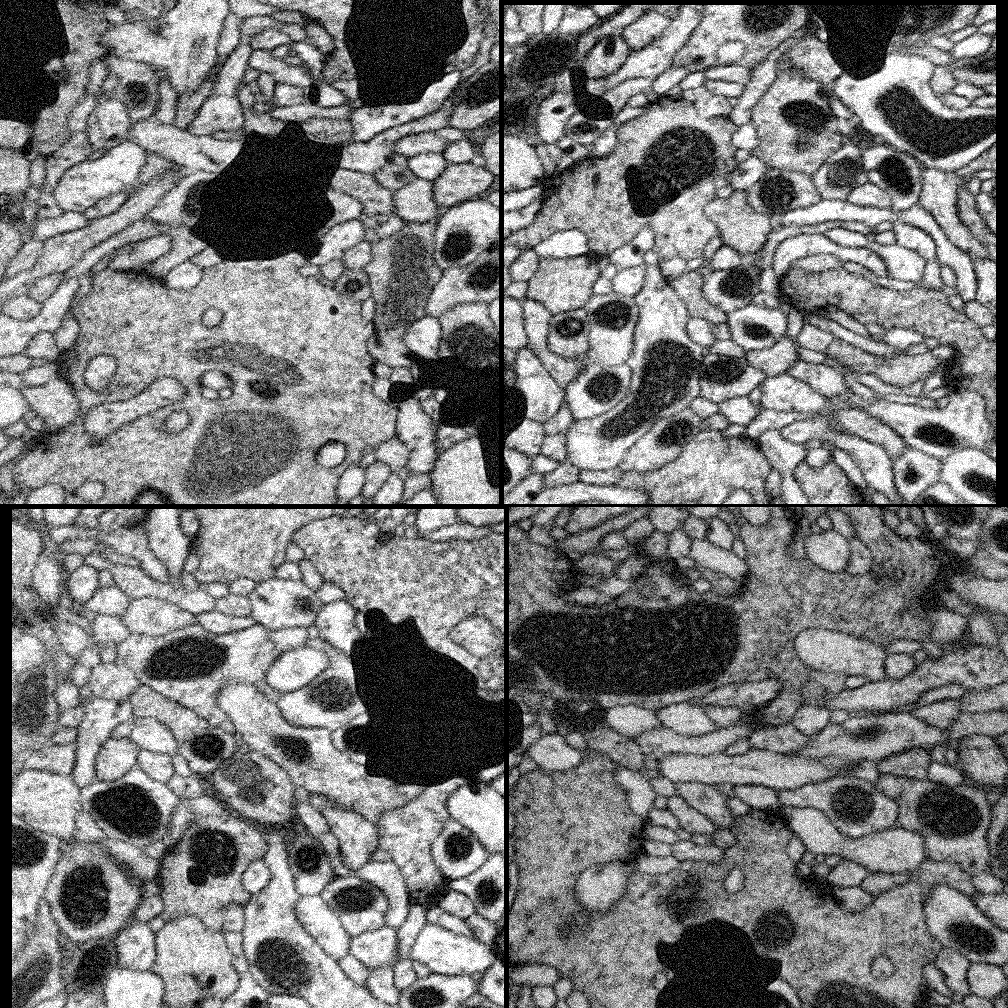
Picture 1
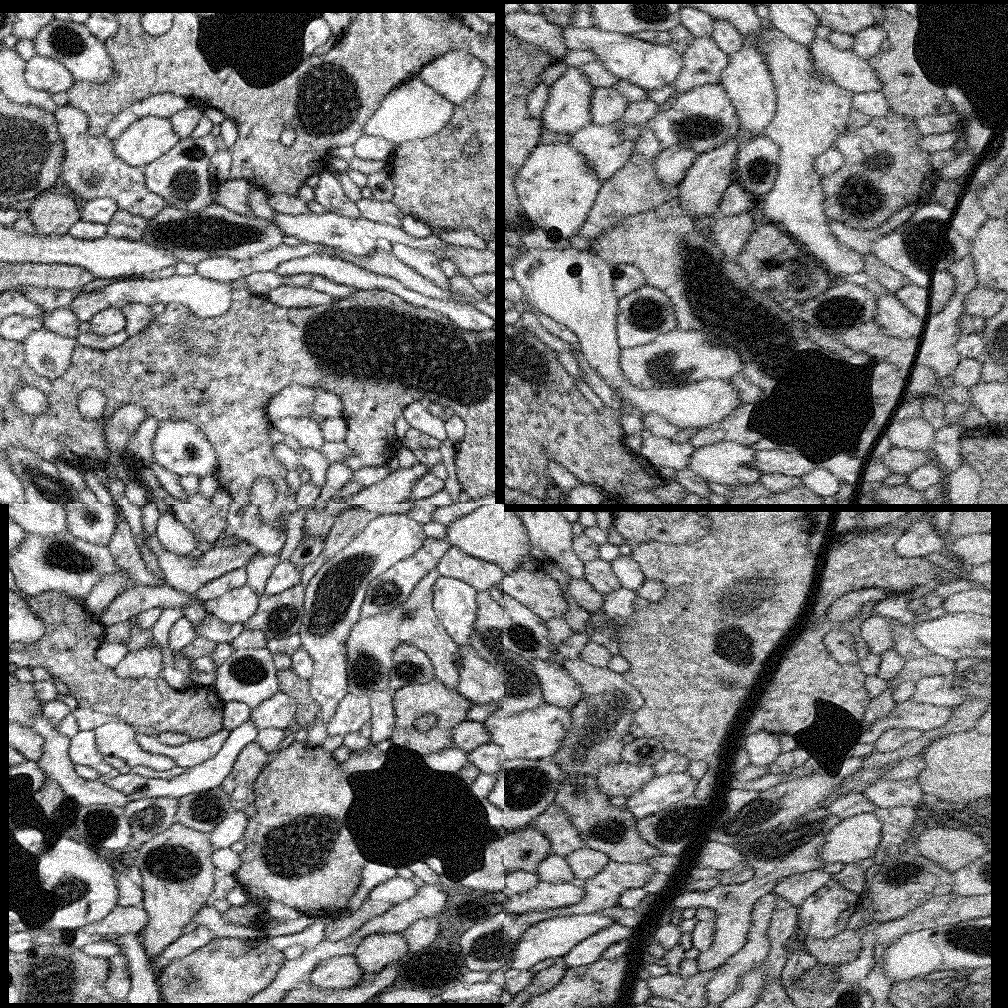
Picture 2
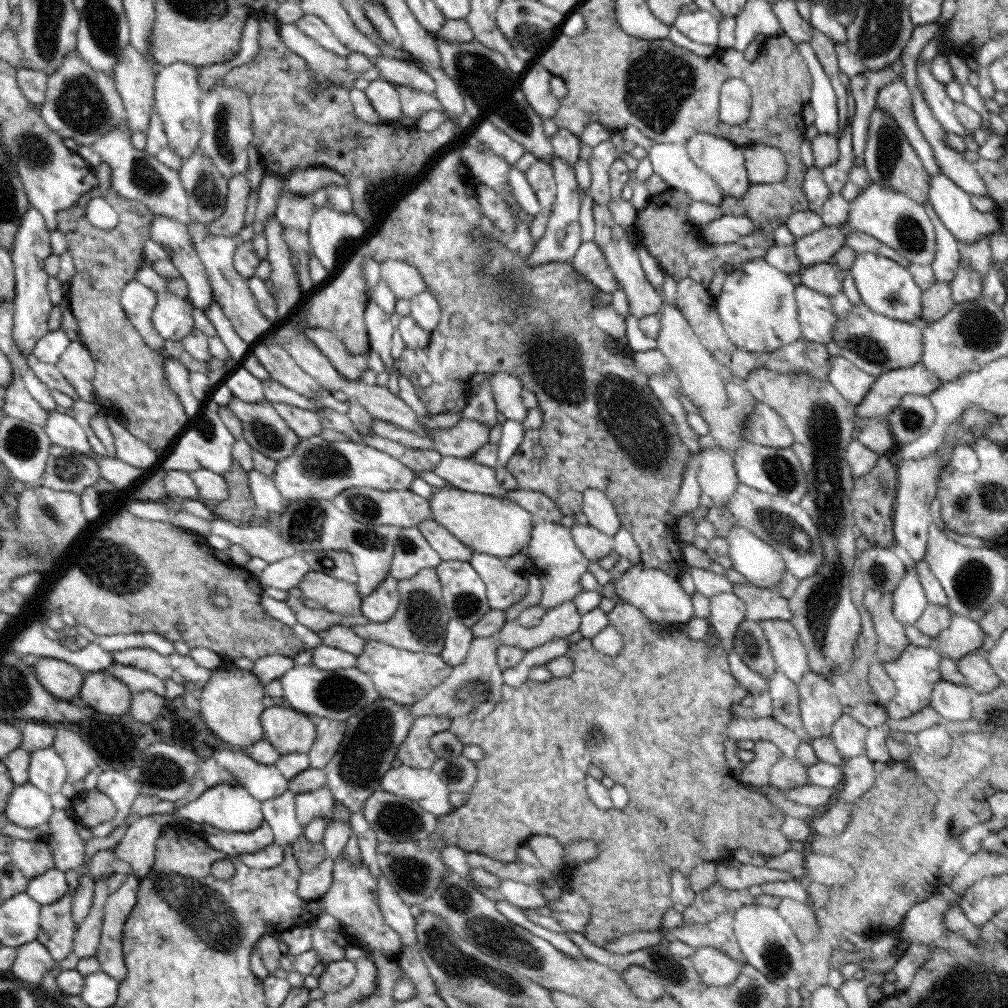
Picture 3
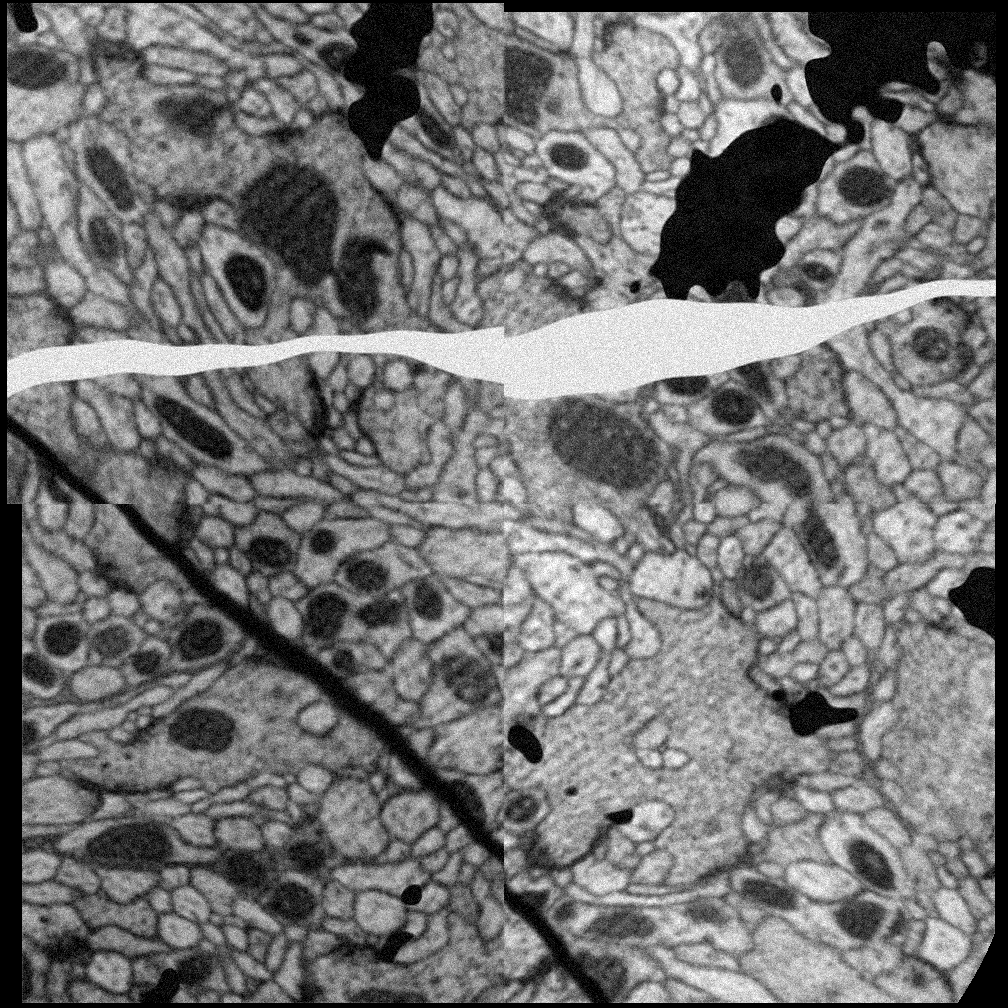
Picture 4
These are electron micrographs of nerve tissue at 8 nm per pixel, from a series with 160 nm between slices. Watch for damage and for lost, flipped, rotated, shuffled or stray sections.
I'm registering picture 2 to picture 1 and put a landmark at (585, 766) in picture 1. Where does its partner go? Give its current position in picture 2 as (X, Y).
(434, 240)

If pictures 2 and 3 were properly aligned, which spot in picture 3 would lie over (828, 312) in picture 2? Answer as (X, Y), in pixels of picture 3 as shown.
(875, 572)

